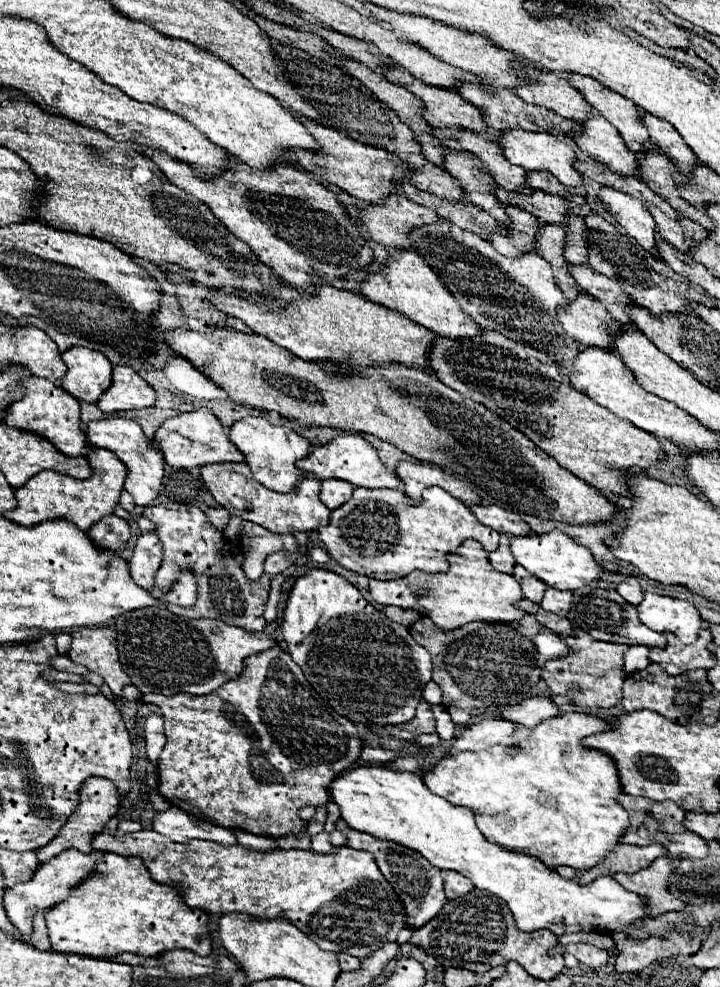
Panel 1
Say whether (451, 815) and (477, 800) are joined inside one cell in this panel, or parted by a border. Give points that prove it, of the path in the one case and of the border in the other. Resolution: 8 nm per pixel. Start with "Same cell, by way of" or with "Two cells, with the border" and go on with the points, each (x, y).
Two cells, with the border (422, 777), (430, 792), (441, 796), (450, 804), (471, 808), (475, 812), (478, 828), (490, 842), (508, 850), (515, 850), (535, 856)

